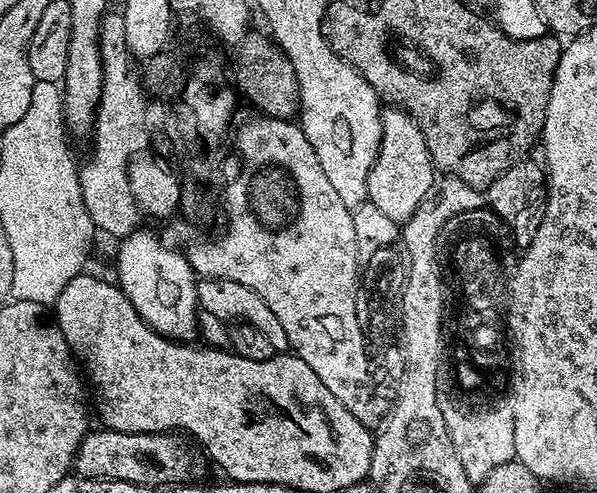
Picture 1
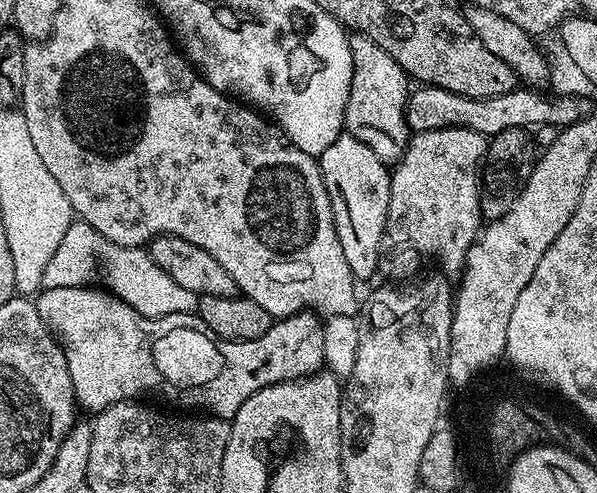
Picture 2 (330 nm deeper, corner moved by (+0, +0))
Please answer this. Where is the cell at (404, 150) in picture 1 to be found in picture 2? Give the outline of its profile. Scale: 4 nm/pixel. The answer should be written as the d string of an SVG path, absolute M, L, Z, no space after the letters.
M352 34L348 37L348 46L352 55L352 81L344 111L344 128L347 135L358 138L358 142L366 142L366 146L370 146L384 164L395 165L408 148L410 139L408 123L404 118L410 91L409 77L402 66L398 66L398 62L394 62L382 46L378 46L378 42Z

